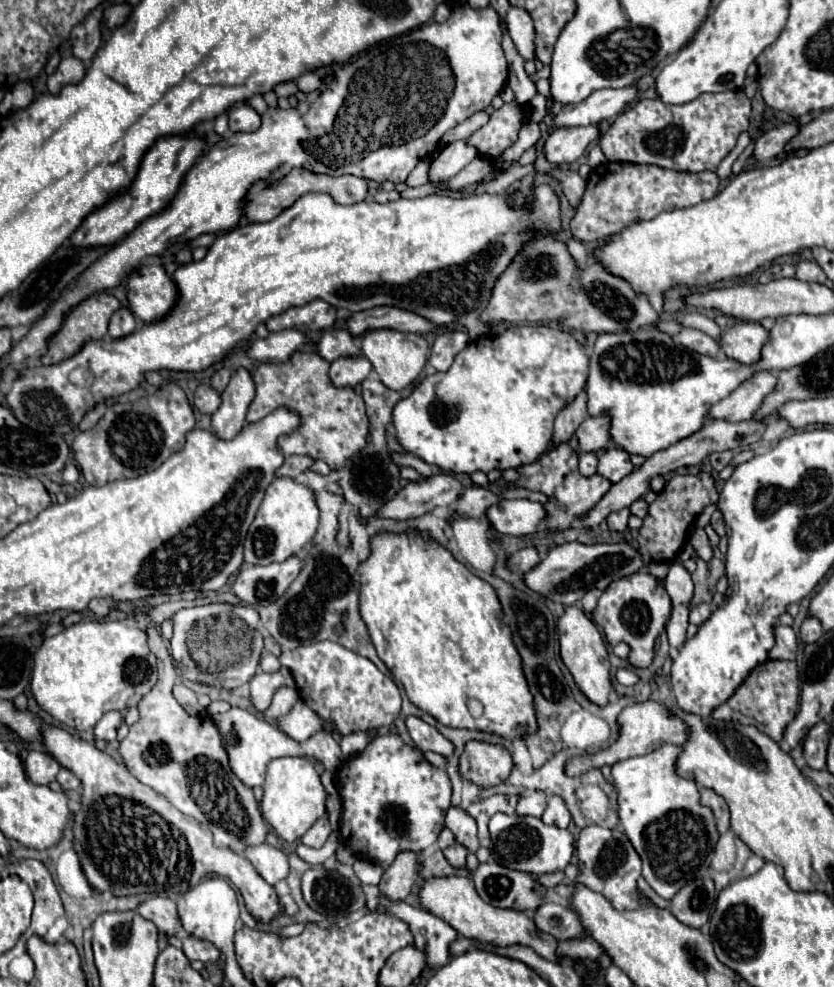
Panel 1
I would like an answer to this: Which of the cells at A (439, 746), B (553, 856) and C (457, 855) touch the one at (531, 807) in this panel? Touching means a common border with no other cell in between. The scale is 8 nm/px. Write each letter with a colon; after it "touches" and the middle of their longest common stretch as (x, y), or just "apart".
A: apart
B: touches (528, 815)
C: apart

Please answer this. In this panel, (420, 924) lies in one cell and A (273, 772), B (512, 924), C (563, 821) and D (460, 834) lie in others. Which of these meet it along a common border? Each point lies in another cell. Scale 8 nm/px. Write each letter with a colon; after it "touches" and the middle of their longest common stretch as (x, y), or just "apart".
A: apart
B: touches (440, 918)
C: apart
D: apart

